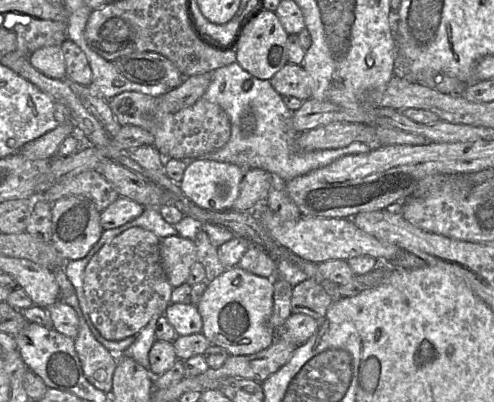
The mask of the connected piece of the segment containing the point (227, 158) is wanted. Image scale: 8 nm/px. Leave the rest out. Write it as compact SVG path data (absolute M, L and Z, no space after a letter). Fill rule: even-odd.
M237 60L211 73L211 82L203 97L220 105L231 123L229 141L223 147L204 155L203 158L234 163L242 169L262 168L272 173L274 177L288 181L326 166L343 155L364 153L379 147L375 146L375 143L352 142L335 149L312 151L296 149L295 139L298 133L294 130L293 111L285 105L282 95L273 88L270 80L252 76ZM246 110L251 110L256 119L255 130L250 135L243 135L241 130L241 117Z

